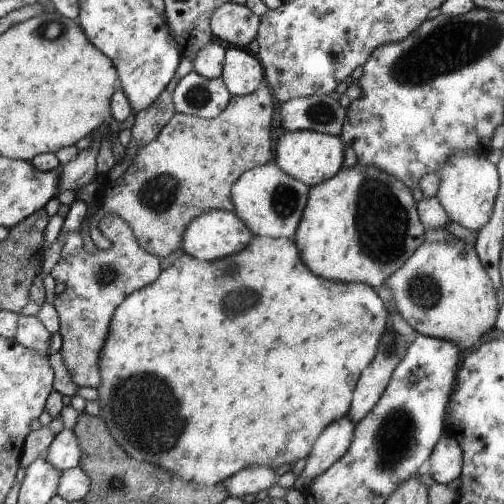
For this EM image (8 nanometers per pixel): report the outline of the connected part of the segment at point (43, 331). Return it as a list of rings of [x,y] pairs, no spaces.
[[[19,314],[14,340],[18,344],[24,345],[24,348],[30,348],[32,352],[38,352],[40,356],[47,358],[50,354],[50,338],[52,335],[38,315]]]

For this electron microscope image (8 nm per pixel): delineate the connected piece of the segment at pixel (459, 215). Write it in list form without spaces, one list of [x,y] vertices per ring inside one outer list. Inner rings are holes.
[[[463,150],[455,151],[455,154],[435,171],[436,174],[440,174],[440,186],[436,197],[442,203],[450,221],[458,222],[460,226],[476,230],[478,233],[480,228],[486,226],[492,212],[495,211],[495,202],[502,183],[498,165],[490,162],[487,154]]]

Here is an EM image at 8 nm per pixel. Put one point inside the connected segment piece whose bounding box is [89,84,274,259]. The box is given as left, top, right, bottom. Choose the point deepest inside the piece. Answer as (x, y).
(189, 168)

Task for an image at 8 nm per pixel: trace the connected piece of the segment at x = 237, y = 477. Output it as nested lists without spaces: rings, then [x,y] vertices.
[[[247,466],[238,471],[230,479],[222,483],[228,489],[228,496],[242,498],[248,494],[257,494],[276,484],[278,476],[273,468],[265,466]]]

